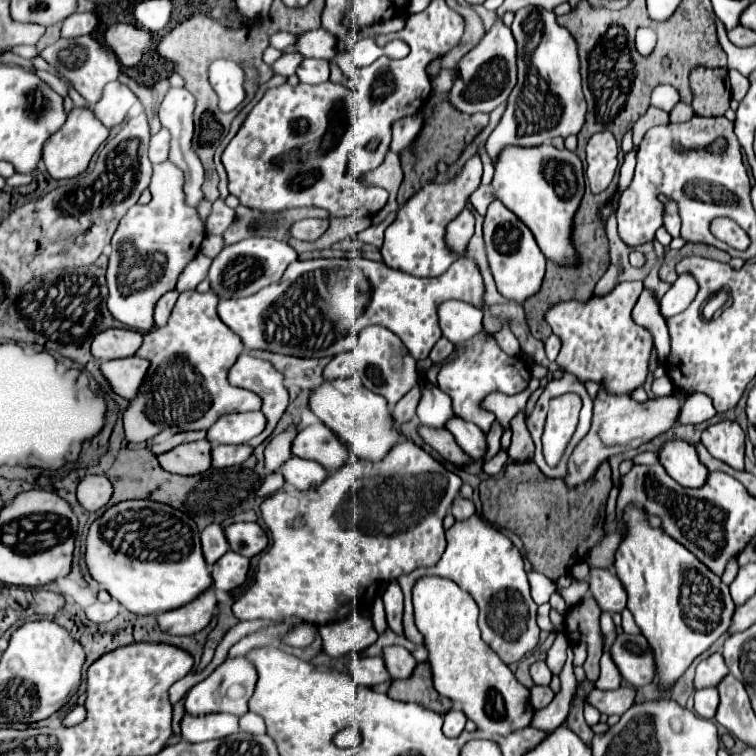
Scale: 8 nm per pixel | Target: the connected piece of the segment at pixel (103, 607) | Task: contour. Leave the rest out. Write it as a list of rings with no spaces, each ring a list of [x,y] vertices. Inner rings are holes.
[[[110,601],[110,603],[92,603],[86,607],[86,617],[92,621],[92,623],[106,623],[110,619],[114,619],[120,611],[120,605],[116,601]]]

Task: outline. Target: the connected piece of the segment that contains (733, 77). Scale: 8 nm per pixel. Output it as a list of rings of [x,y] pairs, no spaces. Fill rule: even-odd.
[[[730,71],[730,85],[732,85],[732,97],[736,101],[740,101],[746,95],[748,87],[750,87],[748,79],[744,75],[740,75],[738,71]]]

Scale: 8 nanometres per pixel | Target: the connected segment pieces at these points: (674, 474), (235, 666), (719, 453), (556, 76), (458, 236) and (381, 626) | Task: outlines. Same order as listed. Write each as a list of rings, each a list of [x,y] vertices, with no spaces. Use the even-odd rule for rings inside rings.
[[[666,441],[658,451],[658,461],[666,473],[684,487],[700,487],[706,481],[708,469],[698,461],[694,445],[686,441]]]
[[[244,655],[234,657],[234,659],[226,659],[208,679],[204,679],[202,683],[198,683],[190,689],[190,693],[186,695],[186,701],[184,701],[184,709],[188,715],[232,713],[232,715],[240,717],[248,711],[248,699],[254,693],[256,679],[258,679],[258,673],[256,673],[254,665]]]
[[[736,421],[710,425],[702,433],[702,445],[708,453],[734,469],[744,469],[744,431]]]
[[[524,7],[514,15],[510,29],[518,43],[518,81],[506,101],[506,111],[500,123],[486,141],[493,166],[504,147],[534,147],[550,143],[554,137],[566,139],[582,129],[586,117],[576,41],[568,29],[556,23],[556,15],[542,7]]]
[[[464,209],[446,229],[446,243],[452,251],[466,251],[468,241],[474,235],[474,213],[470,209]]]
[[[376,597],[374,601],[374,607],[372,607],[372,621],[374,621],[374,629],[378,633],[384,633],[384,629],[388,627],[386,625],[386,613],[384,613],[384,605],[382,605],[382,599]]]

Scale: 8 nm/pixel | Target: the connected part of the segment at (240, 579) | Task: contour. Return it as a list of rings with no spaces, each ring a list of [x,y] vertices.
[[[234,551],[222,555],[212,567],[212,583],[216,589],[232,591],[246,581],[250,561]]]

